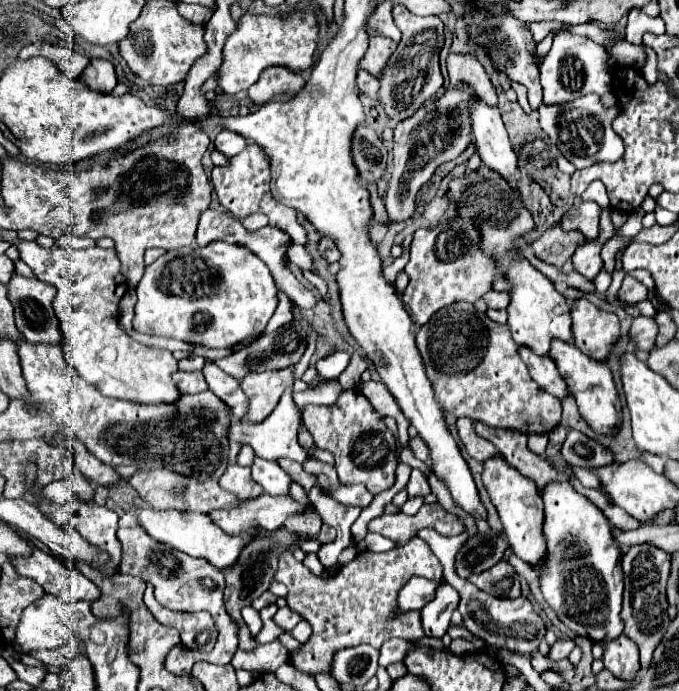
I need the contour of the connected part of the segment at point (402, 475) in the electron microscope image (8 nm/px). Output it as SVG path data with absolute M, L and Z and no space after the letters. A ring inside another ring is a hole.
M400 464L398 466L398 470L396 470L396 488L398 488L398 492L408 484L408 478L410 478L410 466L408 464Z

